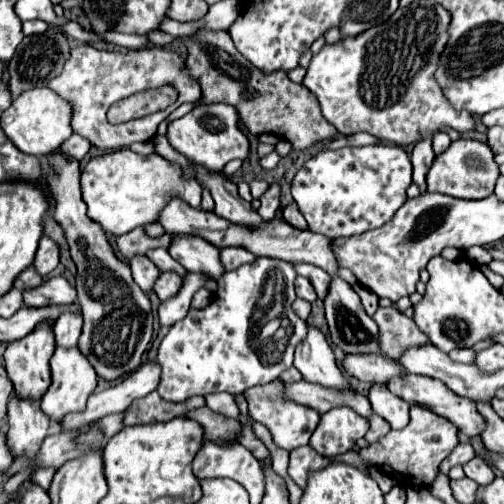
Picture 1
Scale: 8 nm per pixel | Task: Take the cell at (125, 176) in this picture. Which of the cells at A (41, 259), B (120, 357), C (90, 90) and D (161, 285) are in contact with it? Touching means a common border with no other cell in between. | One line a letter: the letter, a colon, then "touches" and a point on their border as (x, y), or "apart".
A: apart
B: touches (86, 208)
C: touches (117, 149)
D: apart

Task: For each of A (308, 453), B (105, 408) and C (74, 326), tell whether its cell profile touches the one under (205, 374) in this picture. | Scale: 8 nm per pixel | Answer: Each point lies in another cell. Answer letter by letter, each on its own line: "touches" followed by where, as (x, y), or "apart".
A: apart
B: touches (159, 373)
C: apart

